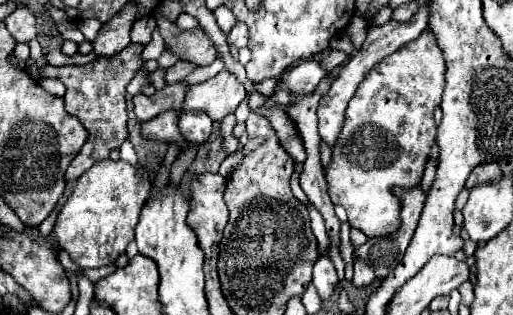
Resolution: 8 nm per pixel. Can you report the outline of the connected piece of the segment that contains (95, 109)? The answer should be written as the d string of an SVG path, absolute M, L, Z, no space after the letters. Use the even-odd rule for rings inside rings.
M127 45L119 55L113 55L111 59L95 59L89 65L63 65L53 67L45 65L39 69L39 79L59 79L65 87L65 109L69 115L77 117L83 127L89 131L89 139L79 151L79 155L73 159L73 163L67 169L65 179L75 181L79 175L83 175L89 169L89 155L93 161L107 159L113 149L117 149L127 139L127 105L125 105L125 87L133 79L133 75L141 69L143 59L141 51L145 45Z

